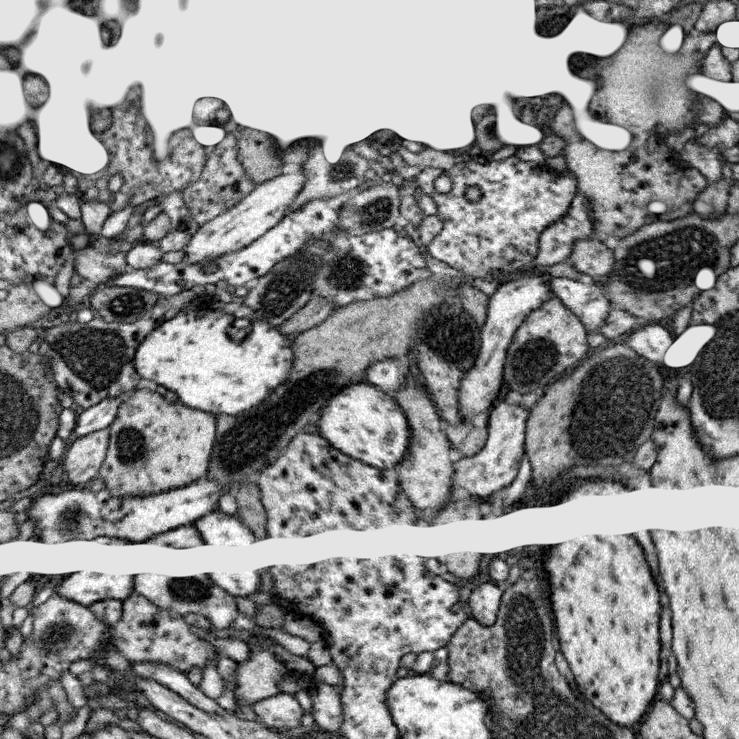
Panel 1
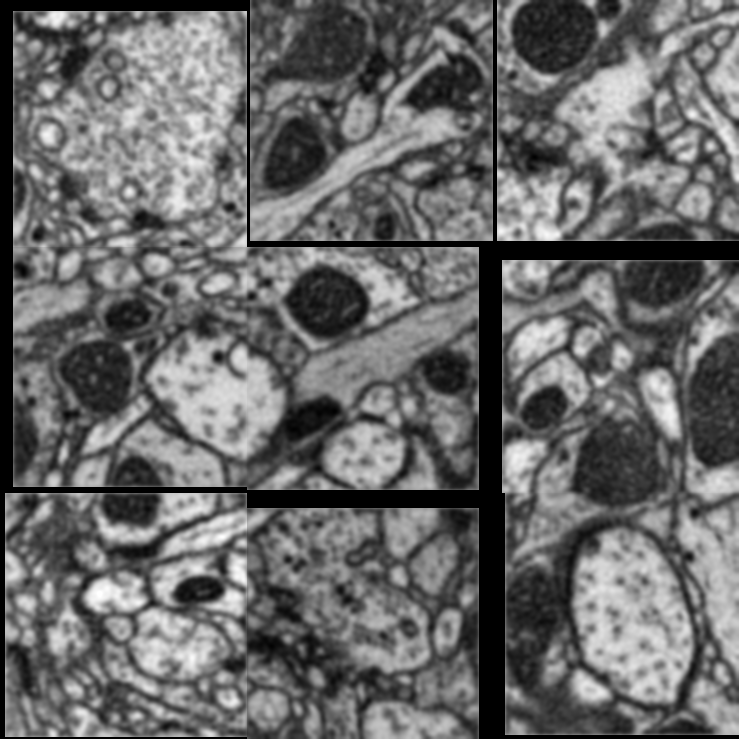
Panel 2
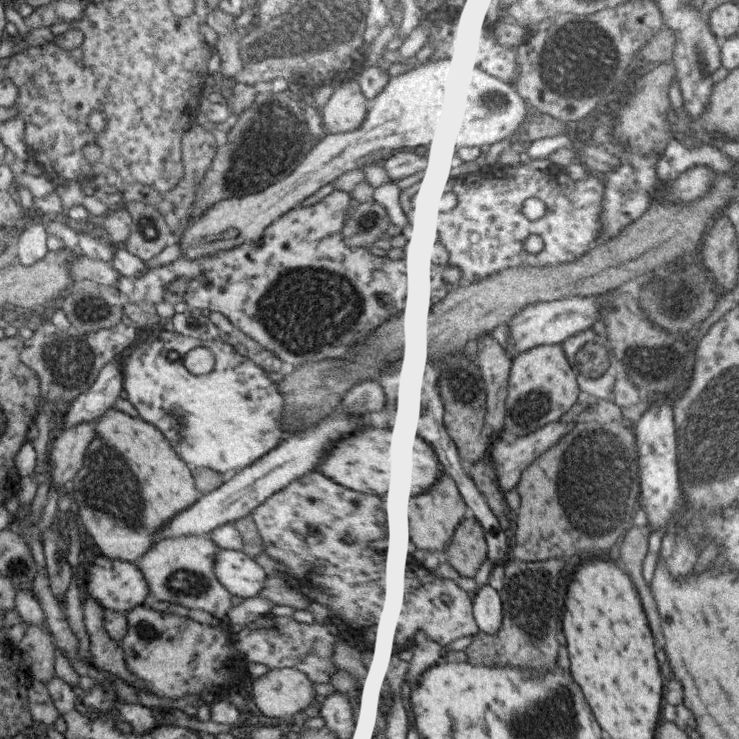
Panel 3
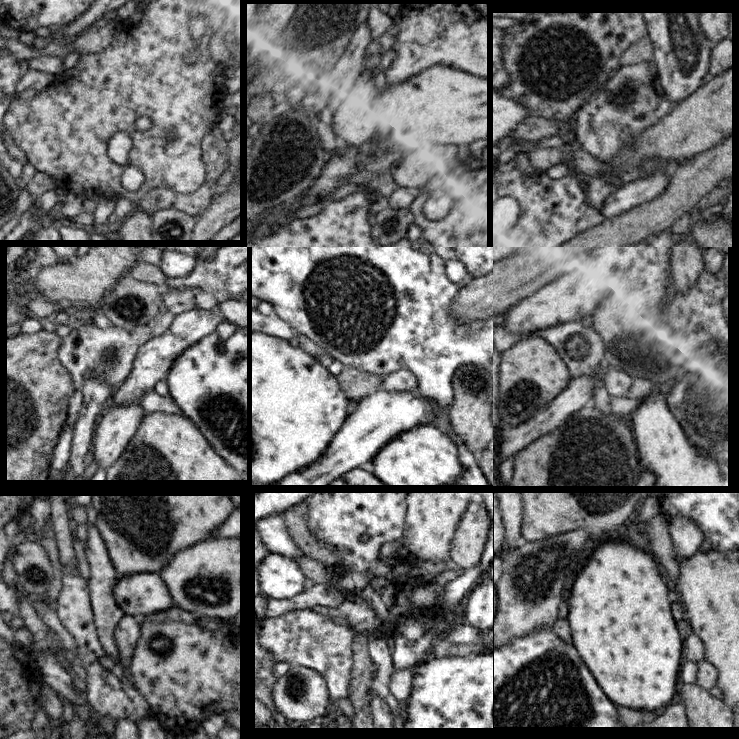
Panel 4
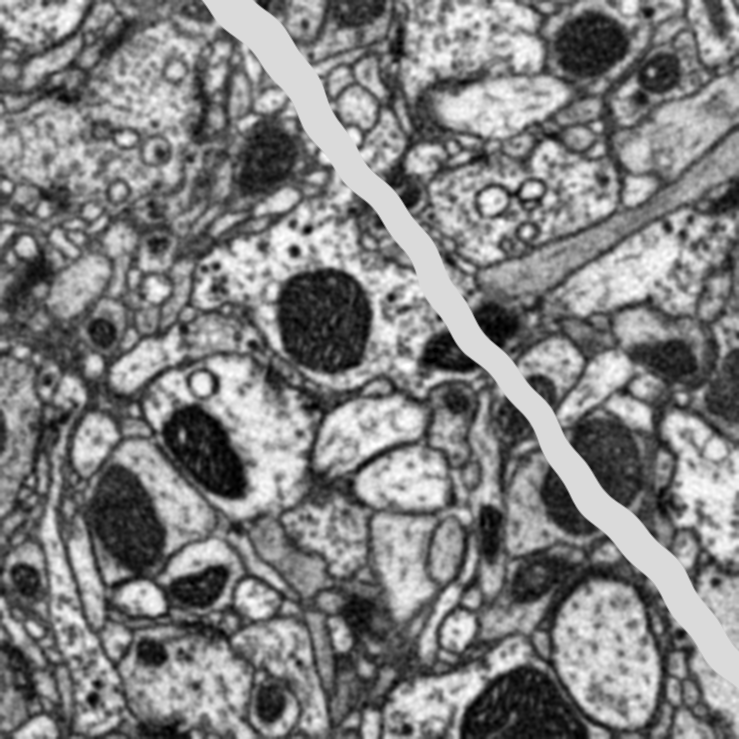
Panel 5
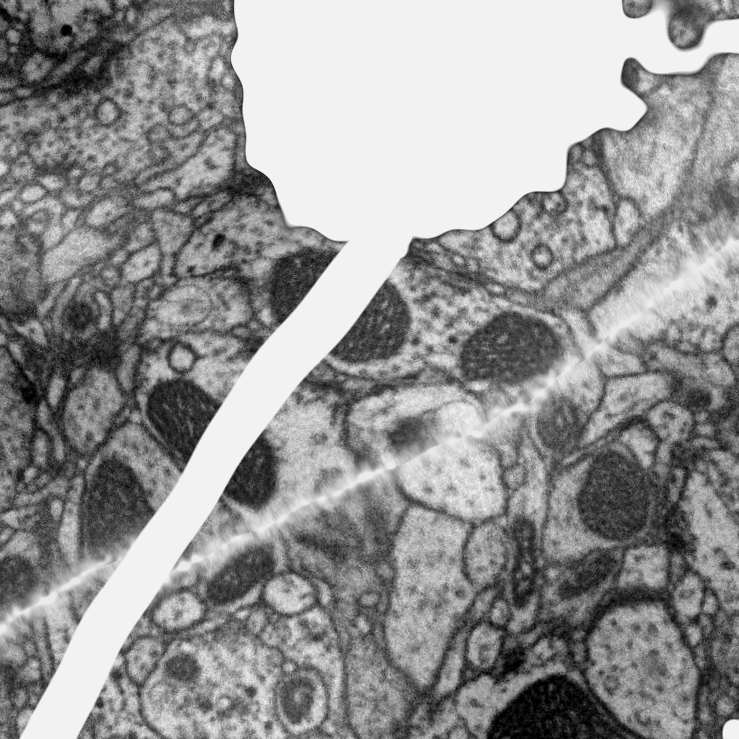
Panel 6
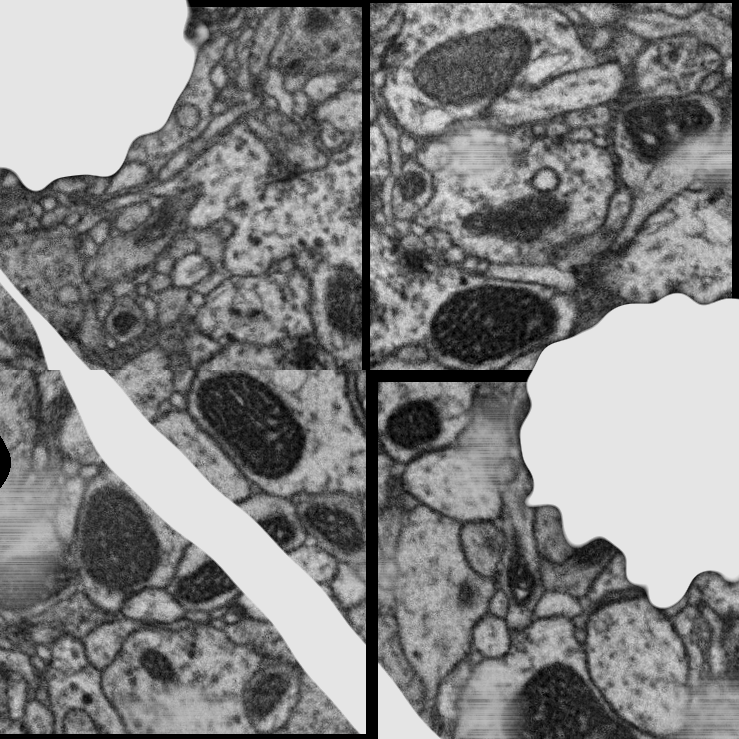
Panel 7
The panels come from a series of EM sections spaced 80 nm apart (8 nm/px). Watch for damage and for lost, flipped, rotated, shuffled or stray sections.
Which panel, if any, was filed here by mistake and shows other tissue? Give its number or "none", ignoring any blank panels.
none

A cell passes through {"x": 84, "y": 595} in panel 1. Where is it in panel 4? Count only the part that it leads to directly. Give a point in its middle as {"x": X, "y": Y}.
{"x": 139, "y": 596}

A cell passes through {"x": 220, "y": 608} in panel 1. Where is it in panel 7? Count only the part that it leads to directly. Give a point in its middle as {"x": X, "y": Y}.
{"x": 214, "y": 570}

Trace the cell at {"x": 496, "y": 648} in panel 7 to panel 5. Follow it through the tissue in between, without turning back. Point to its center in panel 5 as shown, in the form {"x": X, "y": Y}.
{"x": 457, "y": 632}

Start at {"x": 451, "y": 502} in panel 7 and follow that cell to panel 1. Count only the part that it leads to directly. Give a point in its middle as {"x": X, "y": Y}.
{"x": 366, "y": 424}

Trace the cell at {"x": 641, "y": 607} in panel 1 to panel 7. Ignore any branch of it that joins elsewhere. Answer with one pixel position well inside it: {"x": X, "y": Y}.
{"x": 636, "y": 661}

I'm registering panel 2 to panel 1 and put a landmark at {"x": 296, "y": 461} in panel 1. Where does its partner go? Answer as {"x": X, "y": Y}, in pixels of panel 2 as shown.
{"x": 289, "y": 515}

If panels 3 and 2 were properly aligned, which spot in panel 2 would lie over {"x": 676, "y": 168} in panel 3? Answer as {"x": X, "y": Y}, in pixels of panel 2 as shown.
{"x": 653, "y": 141}

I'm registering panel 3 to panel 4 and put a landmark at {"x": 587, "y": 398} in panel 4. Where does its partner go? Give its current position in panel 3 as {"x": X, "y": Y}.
{"x": 594, "y": 416}

